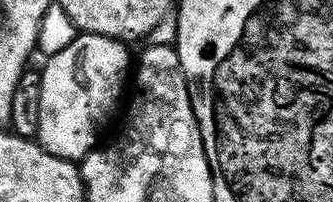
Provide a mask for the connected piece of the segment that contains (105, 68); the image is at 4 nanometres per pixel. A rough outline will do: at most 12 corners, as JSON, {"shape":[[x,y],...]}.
{"shape":[[79,32],[45,58],[39,145],[85,156],[128,81],[116,37]]}

